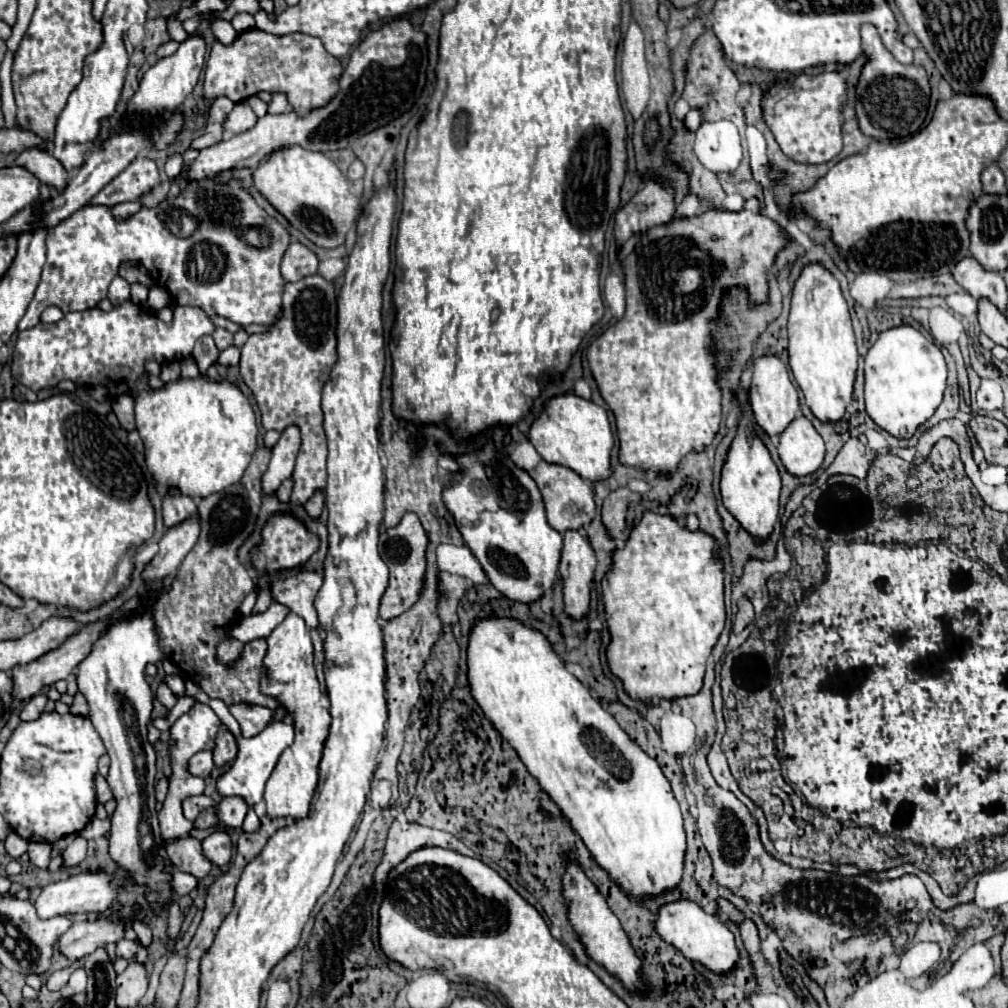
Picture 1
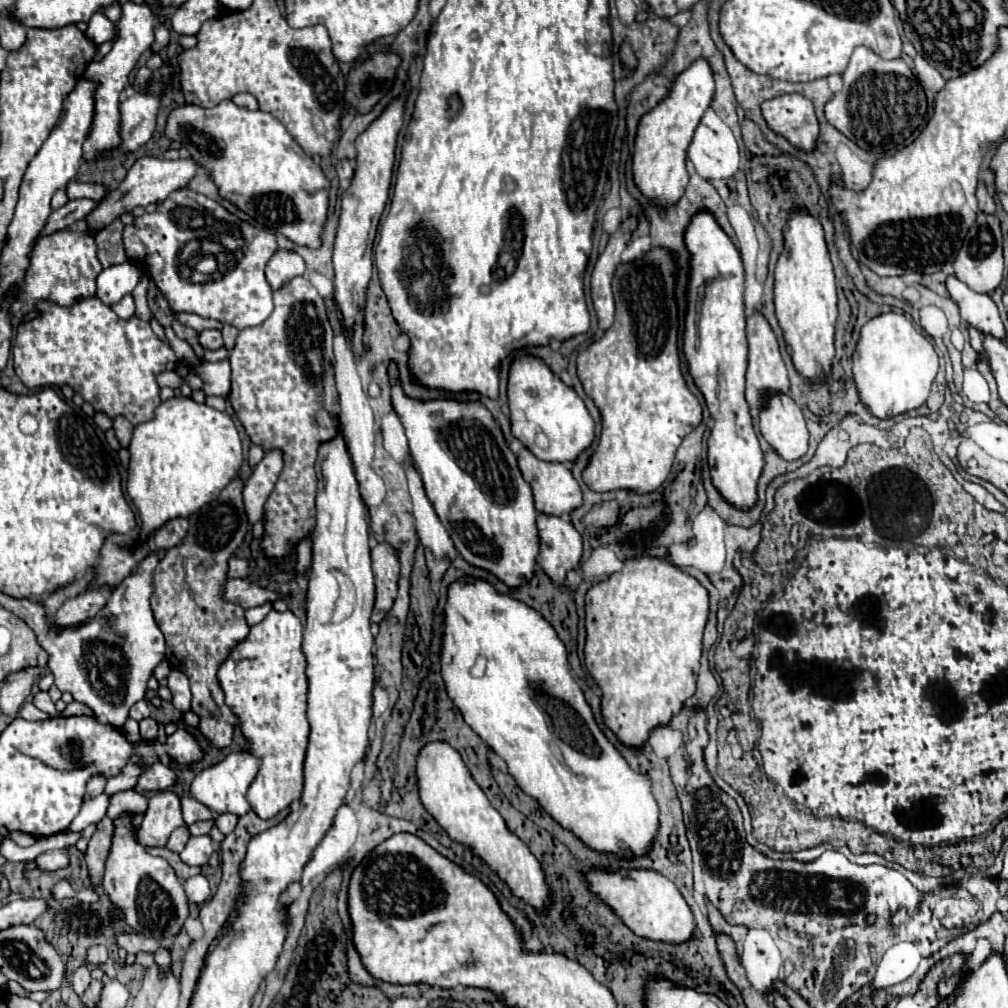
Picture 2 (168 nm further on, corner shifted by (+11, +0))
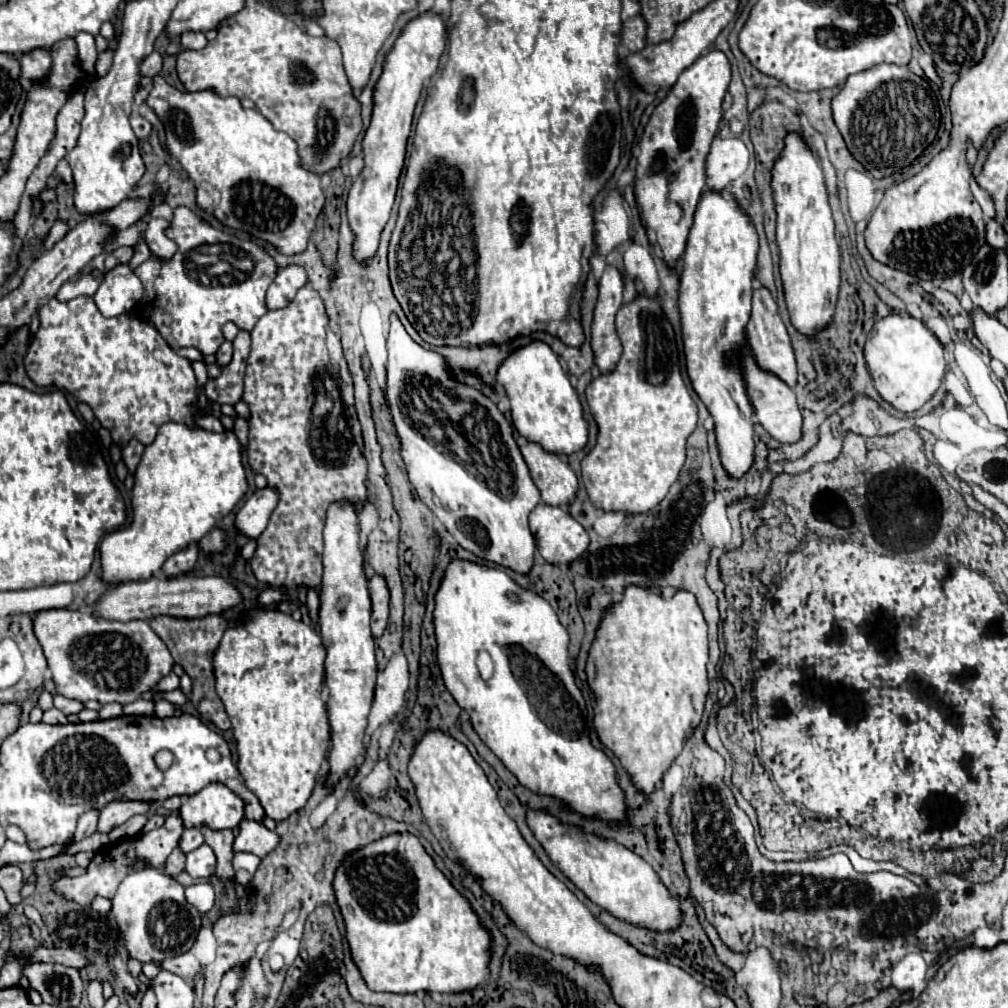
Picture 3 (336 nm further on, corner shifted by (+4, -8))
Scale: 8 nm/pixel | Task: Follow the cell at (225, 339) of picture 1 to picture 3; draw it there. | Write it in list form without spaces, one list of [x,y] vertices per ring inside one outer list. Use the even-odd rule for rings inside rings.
[[[224,341],[222,343],[222,347],[216,353],[216,359],[218,359],[218,365],[220,367],[226,367],[232,361],[232,343],[230,341]]]

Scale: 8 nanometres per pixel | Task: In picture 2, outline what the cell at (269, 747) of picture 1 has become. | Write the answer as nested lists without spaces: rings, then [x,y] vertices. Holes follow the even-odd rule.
[[[247,749],[237,751],[227,755],[223,761],[219,761],[217,765],[211,765],[207,769],[203,769],[191,783],[191,797],[195,797],[197,801],[201,801],[203,805],[207,805],[213,813],[221,815],[221,813],[233,813],[233,815],[245,815],[251,805],[247,801],[247,789],[251,785],[251,781],[255,779],[257,771],[261,767],[261,759],[253,753],[249,753]]]

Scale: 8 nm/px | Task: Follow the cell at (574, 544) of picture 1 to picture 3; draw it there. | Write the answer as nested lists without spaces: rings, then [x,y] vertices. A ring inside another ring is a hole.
[[[538,503],[530,513],[530,531],[548,563],[572,563],[590,543],[588,533],[566,507]]]

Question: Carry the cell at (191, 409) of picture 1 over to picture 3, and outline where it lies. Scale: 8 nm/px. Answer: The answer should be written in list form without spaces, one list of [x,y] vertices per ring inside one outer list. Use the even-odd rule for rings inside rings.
[[[164,423],[154,443],[144,449],[134,475],[132,523],[108,533],[100,543],[100,579],[108,585],[118,585],[158,575],[170,555],[198,543],[236,507],[244,493],[242,447],[234,433],[218,435],[206,429],[190,429],[182,423]]]

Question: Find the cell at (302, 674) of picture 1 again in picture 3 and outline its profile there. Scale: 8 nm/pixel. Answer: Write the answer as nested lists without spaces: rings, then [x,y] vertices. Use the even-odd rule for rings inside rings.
[[[250,609],[242,621],[224,631],[224,637],[212,657],[216,693],[232,719],[240,775],[246,787],[260,799],[266,815],[274,821],[282,821],[306,805],[316,785],[316,775],[326,759],[330,723],[326,703],[320,695],[324,657],[326,651],[320,635],[312,627],[302,621],[294,621],[278,609]]]

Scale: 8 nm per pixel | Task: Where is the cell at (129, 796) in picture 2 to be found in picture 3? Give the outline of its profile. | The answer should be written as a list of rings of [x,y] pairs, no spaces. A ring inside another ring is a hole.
[[[134,815],[126,823],[116,827],[114,831],[110,831],[108,837],[110,837],[110,841],[120,841],[120,839],[126,839],[126,837],[136,837],[142,831],[142,827],[146,825],[146,821],[148,819],[144,815]]]

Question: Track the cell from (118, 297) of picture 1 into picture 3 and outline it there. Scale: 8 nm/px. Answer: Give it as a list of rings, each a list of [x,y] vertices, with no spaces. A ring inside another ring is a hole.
[[[116,265],[104,273],[92,299],[104,317],[118,317],[132,311],[142,299],[142,283],[128,265]]]

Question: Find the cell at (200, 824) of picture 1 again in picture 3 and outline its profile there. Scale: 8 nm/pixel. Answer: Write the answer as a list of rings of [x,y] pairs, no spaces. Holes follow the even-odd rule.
[[[174,849],[164,865],[164,873],[170,875],[170,877],[178,877],[182,871],[184,871],[184,861],[186,861],[186,855],[178,849]]]

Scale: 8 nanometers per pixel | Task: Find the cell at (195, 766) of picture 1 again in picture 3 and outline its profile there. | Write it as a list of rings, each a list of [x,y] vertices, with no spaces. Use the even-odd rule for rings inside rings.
[[[110,803],[110,807],[104,807],[98,817],[98,829],[100,833],[110,833],[114,827],[128,821],[132,815],[146,813],[150,809],[148,803]]]

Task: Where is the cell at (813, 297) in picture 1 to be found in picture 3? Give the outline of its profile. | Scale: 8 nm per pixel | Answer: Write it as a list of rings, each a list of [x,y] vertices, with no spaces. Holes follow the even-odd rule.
[[[794,131],[786,133],[784,147],[780,155],[774,159],[770,185],[776,203],[776,243],[780,249],[780,273],[782,273],[790,319],[794,327],[798,327],[798,331],[818,331],[818,327],[826,327],[826,319],[834,315],[838,285],[840,285],[840,251],[834,239],[834,219],[828,205],[824,171],[820,167],[818,155],[812,151],[812,147],[804,141],[802,135]]]

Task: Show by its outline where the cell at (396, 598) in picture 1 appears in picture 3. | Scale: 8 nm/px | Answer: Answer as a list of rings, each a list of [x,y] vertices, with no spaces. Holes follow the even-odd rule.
[[[374,575],[368,583],[370,599],[372,599],[372,635],[380,637],[388,623],[388,587],[380,575]]]

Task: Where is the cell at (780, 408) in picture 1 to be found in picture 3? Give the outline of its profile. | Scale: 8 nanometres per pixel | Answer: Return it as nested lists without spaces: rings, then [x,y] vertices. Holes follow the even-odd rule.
[[[756,287],[752,293],[752,313],[750,313],[750,321],[746,325],[746,335],[748,335],[748,345],[752,347],[752,353],[758,361],[758,365],[762,369],[778,375],[788,387],[794,387],[794,383],[796,383],[796,359],[792,353],[790,337],[788,337],[788,331],[780,319],[776,299],[772,297],[772,293],[766,287]]]

